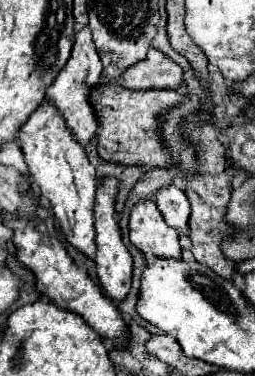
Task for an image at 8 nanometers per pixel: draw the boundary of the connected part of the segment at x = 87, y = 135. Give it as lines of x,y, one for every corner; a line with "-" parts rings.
84,27
82,31
78,31
74,35
72,53
70,53
70,59
68,59
66,67
58,73
58,79
54,79
54,83
46,91
46,97
62,111
62,115
66,119
66,125
74,131
74,135
78,137
78,141
90,141
94,137
96,129
98,129
94,109
92,109
92,105
88,101
88,91
94,85
98,85
100,71
102,71
102,63
98,59
98,53
96,53
90,29

